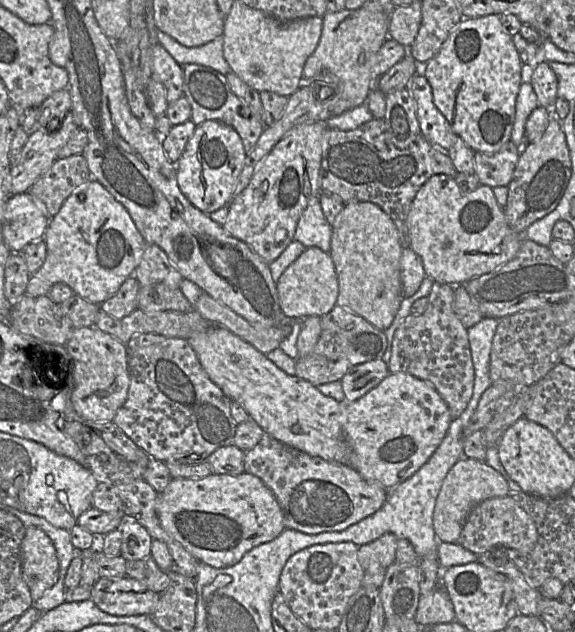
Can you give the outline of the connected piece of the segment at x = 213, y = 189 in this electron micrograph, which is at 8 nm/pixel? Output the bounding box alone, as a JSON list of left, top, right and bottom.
[175,120,246,214]

